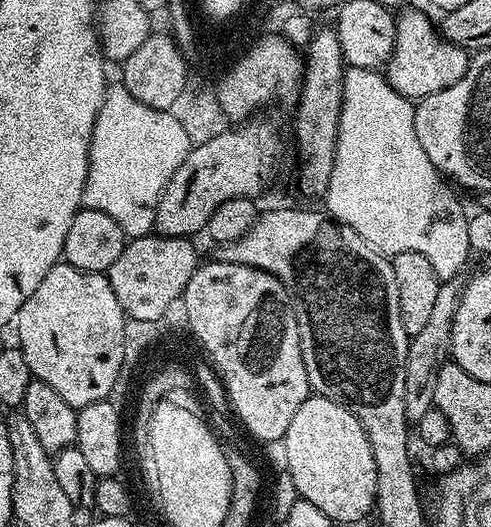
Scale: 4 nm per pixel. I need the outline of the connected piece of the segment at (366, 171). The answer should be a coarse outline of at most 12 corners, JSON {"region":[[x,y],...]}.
{"region":[[348,65],[327,212],[441,282],[469,214],[383,72]]}

